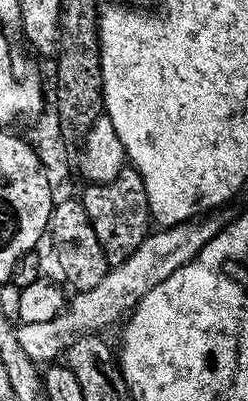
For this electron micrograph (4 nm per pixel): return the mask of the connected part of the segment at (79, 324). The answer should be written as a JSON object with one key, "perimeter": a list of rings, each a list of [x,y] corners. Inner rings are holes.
{"perimeter":[[[214,211],[192,221],[181,221],[178,225],[158,227],[150,236],[124,259],[124,263],[111,267],[104,279],[91,289],[75,292],[74,298],[65,302],[64,308],[52,319],[40,323],[21,323],[17,326],[20,348],[35,363],[54,363],[63,356],[64,350],[79,337],[98,335],[109,325],[117,326],[152,287],[164,283],[172,271],[180,271],[184,263],[196,259],[196,255],[220,230],[228,224],[225,212]]]}

